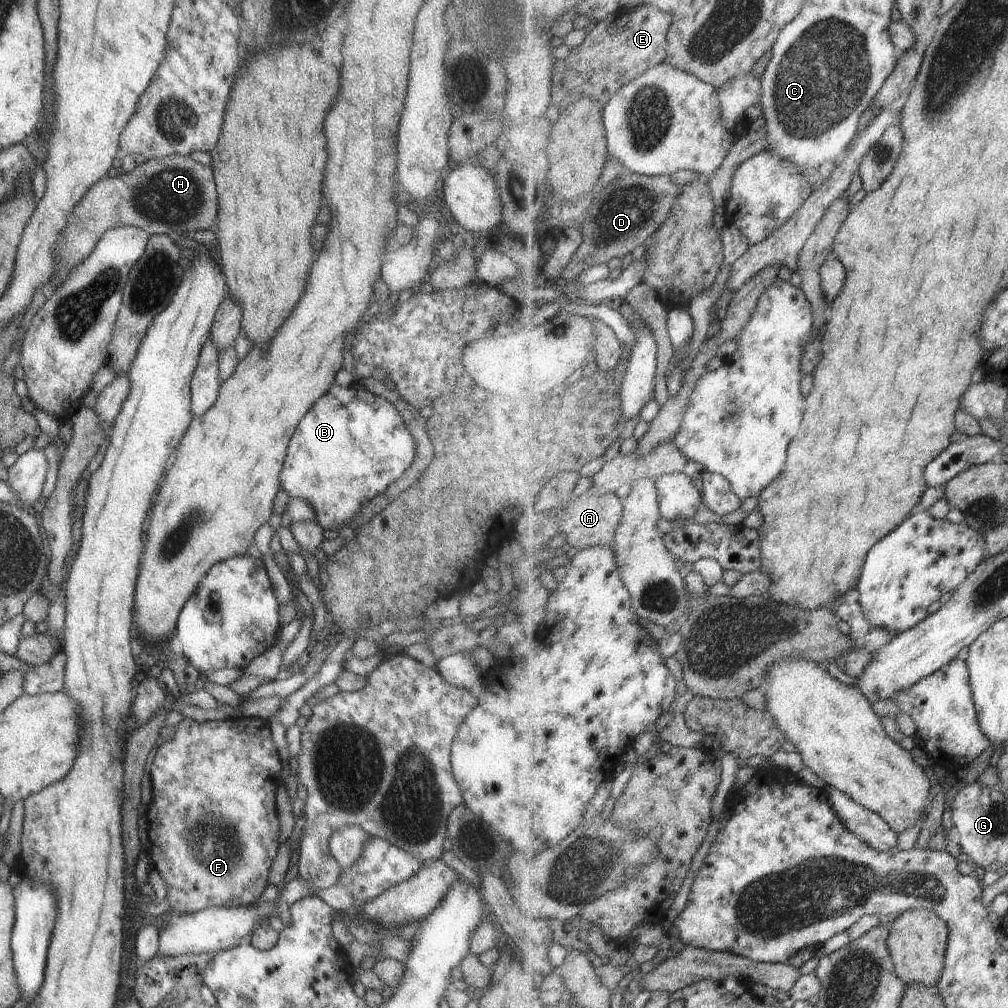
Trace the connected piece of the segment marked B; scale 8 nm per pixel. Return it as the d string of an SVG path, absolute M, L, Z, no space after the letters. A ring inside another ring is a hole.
M361 383L343 388L331 384L329 392L321 396L311 410L299 420L295 432L289 440L283 465L279 474L280 489L288 497L296 497L311 504L317 516L317 524L322 530L338 528L351 520L351 516L377 494L399 479L411 464L415 454L415 444L411 432L403 423L399 412L387 400L374 396Z

